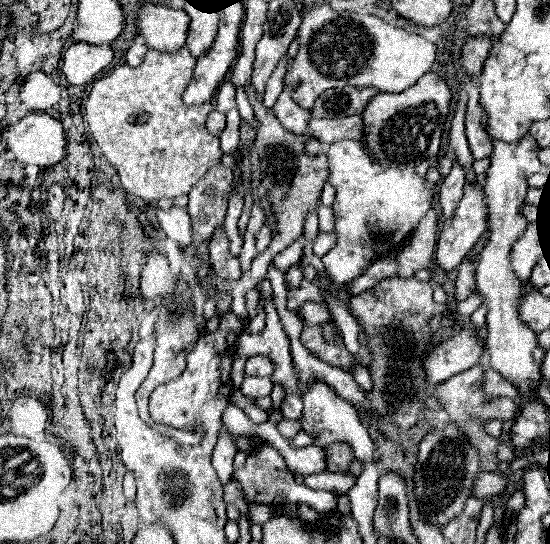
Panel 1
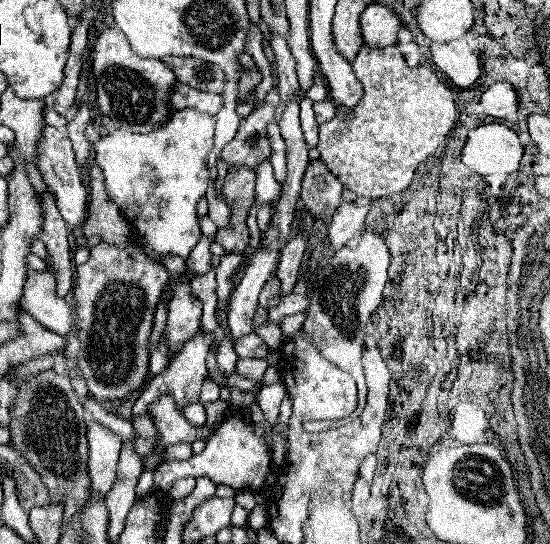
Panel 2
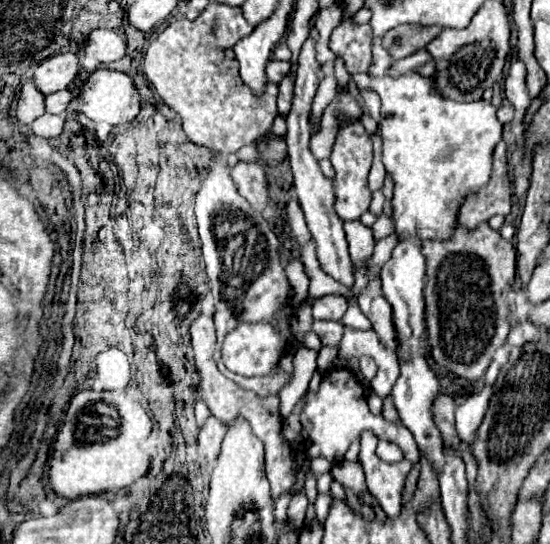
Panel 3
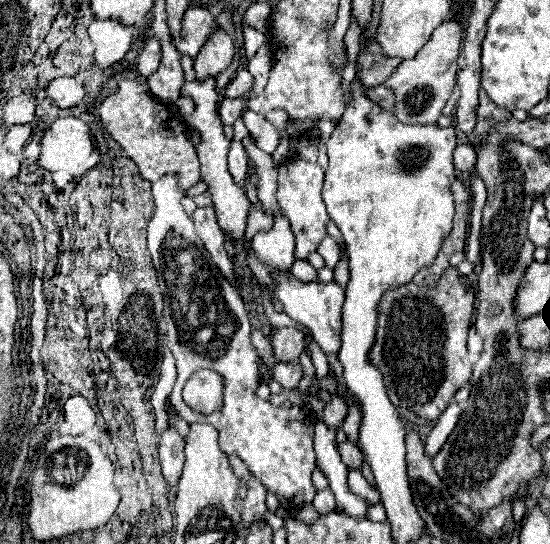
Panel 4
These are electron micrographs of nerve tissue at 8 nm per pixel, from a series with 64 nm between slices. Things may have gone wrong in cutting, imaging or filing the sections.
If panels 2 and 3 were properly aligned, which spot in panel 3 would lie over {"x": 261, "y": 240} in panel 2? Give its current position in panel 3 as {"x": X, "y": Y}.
{"x": 326, "y": 204}

